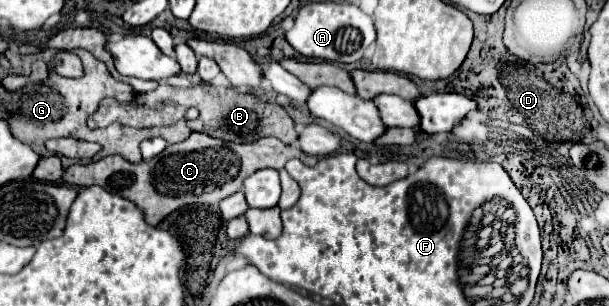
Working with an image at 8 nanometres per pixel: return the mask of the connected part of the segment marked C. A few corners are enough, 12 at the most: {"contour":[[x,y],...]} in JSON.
{"contour":[[192,132],[132,164],[106,156],[34,178],[102,186],[158,226],[188,204],[220,204],[262,168],[318,158],[276,138],[234,144]]}

